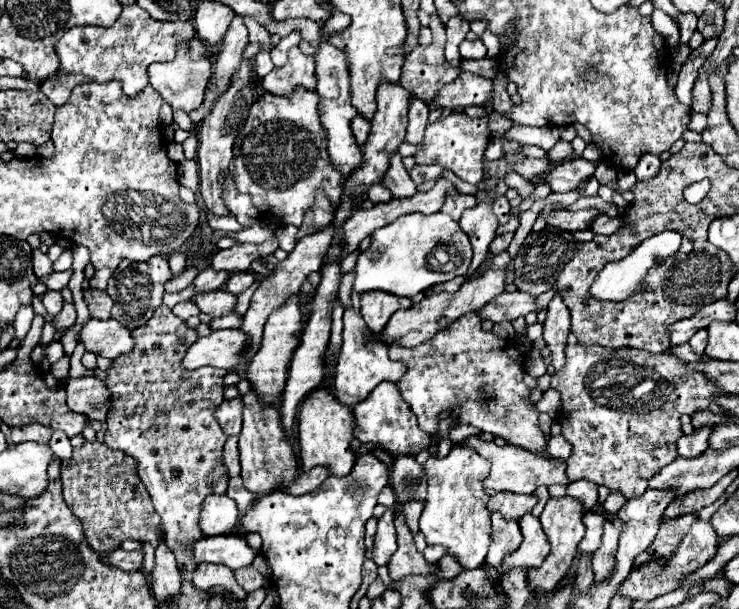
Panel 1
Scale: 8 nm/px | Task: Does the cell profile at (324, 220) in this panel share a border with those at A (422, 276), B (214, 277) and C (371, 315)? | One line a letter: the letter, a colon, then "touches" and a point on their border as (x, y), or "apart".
A: apart
B: apart
C: apart

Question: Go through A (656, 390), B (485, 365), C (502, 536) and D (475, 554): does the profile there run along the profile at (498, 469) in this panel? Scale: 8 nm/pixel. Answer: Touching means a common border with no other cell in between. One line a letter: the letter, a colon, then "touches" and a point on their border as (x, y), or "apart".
A: touches (566, 472)
B: touches (528, 450)
C: apart
D: touches (482, 457)

